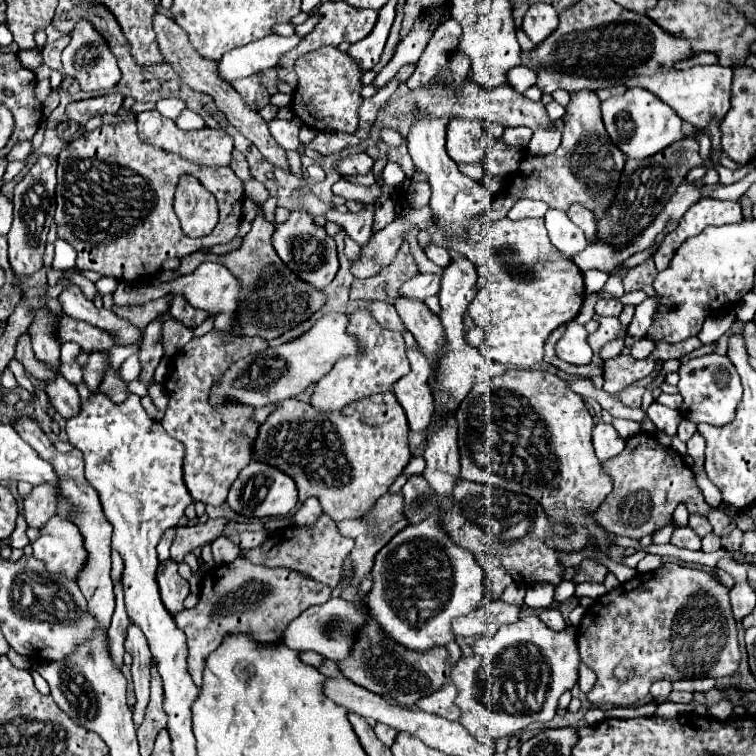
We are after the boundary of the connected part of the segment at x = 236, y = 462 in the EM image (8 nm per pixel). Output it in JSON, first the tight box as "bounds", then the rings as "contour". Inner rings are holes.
{"bounds":[163,333,267,505],"contour":[[[207,333],[199,339],[191,339],[173,359],[171,369],[165,377],[165,391],[169,393],[169,405],[165,411],[163,427],[165,431],[179,439],[185,445],[183,459],[183,481],[193,501],[223,505],[229,493],[229,487],[237,479],[243,467],[251,463],[249,459],[249,443],[253,443],[253,435],[257,435],[259,423],[251,419],[253,407],[221,407],[221,411],[213,411],[209,407],[209,391],[217,379],[229,369],[237,359],[267,349],[267,341],[257,337],[235,339],[235,343],[221,343],[221,335]]]}

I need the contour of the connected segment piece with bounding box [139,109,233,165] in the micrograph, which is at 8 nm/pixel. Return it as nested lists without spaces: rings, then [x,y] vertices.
[[[155,109],[153,111],[145,111],[139,119],[139,135],[145,143],[153,143],[165,151],[173,151],[175,155],[181,155],[183,159],[189,159],[197,165],[209,165],[215,163],[219,165],[219,157],[227,159],[231,157],[233,151],[233,139],[223,131],[223,129],[199,129],[199,131],[183,131],[175,125],[175,121],[161,117]]]

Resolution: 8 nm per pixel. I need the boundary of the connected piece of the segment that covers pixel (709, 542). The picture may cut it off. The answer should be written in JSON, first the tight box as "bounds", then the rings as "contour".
{"bounds":[701,532,721,553],"contour":[[[713,532],[707,534],[704,538],[702,538],[701,551],[704,553],[715,552],[721,547],[721,538],[715,535]]]}

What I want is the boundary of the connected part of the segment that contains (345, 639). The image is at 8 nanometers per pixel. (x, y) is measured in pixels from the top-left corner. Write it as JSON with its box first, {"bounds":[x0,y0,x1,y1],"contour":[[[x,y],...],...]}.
{"bounds":[283,597,363,661],"contour":[[[335,597],[323,605],[309,607],[309,611],[303,611],[297,619],[293,619],[293,623],[289,623],[289,627],[285,629],[283,643],[295,651],[309,649],[309,651],[315,651],[315,653],[331,659],[331,661],[341,661],[341,659],[349,657],[349,651],[353,647],[351,645],[353,635],[361,625],[363,625],[363,611],[357,609],[349,601]]]}

